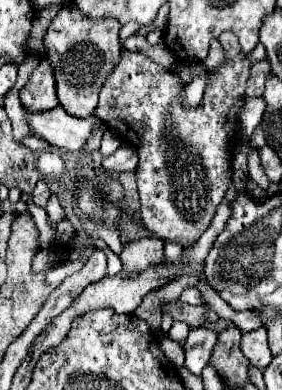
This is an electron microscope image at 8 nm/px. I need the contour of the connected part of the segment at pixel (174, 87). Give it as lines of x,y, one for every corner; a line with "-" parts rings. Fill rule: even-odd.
230,31
222,33
220,43
226,55
230,57
230,61
224,67
214,69
206,85
204,99
196,109
184,109
180,101
184,83
178,77
174,77
164,67
150,63
146,55
136,55
130,51
122,51
122,59
116,65
114,73
104,83
100,91
100,103
96,107
96,115
110,129
118,131
120,137
124,137
128,143
132,143
138,149
140,163
136,169
136,177
138,177
138,191
140,191
140,203
142,203
140,213
142,213
144,225
158,239
178,243
184,249
194,247
200,235
210,227
212,217
226,193
228,177
230,177
228,139
230,139
230,131
238,129
238,111
244,103
244,87
250,71
250,61
244,59
246,55
240,51
238,39
234,33

